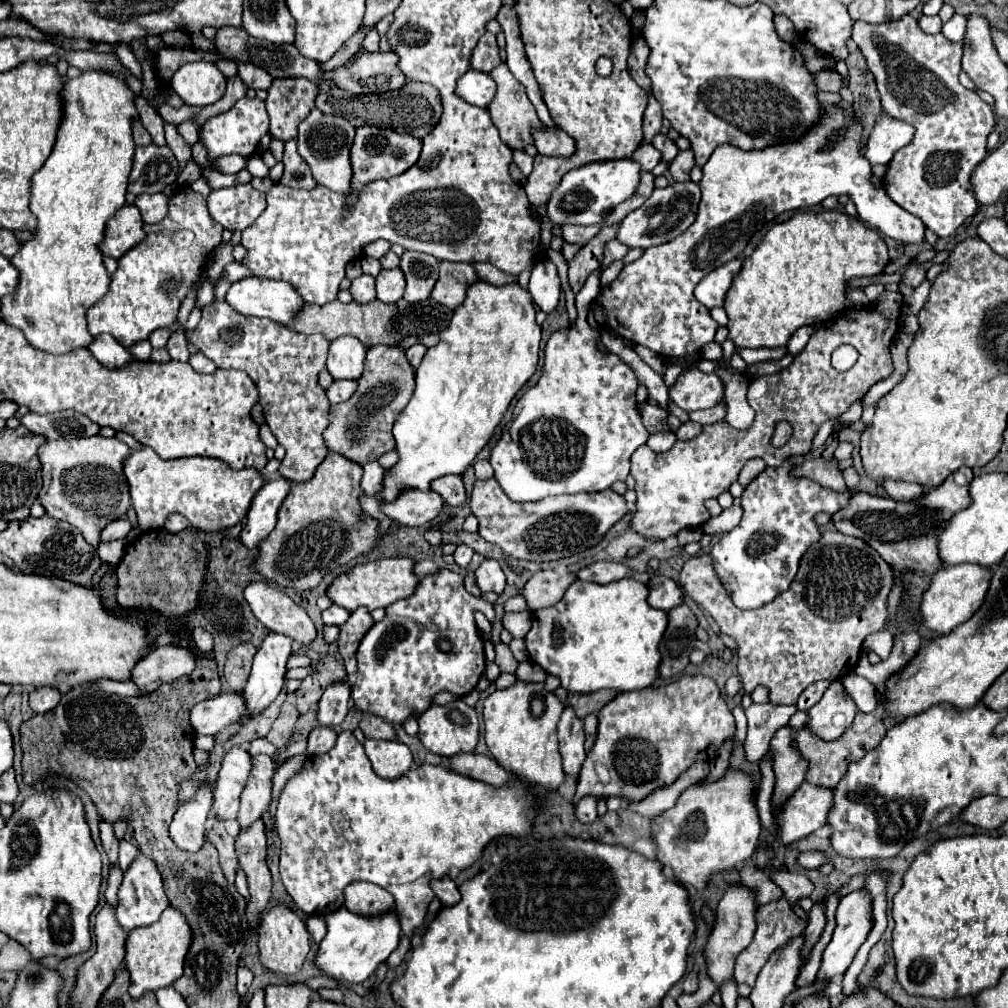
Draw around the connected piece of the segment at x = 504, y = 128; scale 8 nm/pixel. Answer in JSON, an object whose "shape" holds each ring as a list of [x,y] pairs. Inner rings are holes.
{"shape":[[[500,63],[492,73],[492,79],[496,81],[498,85],[498,93],[494,97],[494,101],[488,105],[488,111],[492,115],[492,123],[496,125],[496,129],[500,131],[500,137],[502,141],[508,145],[508,147],[514,147],[514,149],[524,149],[526,145],[532,145],[532,137],[530,137],[530,129],[532,127],[542,127],[542,121],[538,119],[536,111],[534,111],[534,105],[528,101],[528,95],[526,95],[526,89],[524,85],[520,85],[514,75],[510,73],[508,65],[506,63]]]}

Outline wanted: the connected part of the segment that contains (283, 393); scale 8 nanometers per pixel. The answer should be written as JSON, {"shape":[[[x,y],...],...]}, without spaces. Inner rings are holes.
{"shape":[[[212,301],[202,307],[202,319],[194,333],[186,333],[208,359],[220,369],[240,369],[258,387],[258,401],[264,409],[264,419],[286,449],[278,473],[292,483],[312,479],[316,467],[328,455],[322,433],[328,425],[330,401],[318,383],[318,373],[326,369],[328,341],[318,335],[296,333],[282,323],[262,317],[246,317],[236,313],[226,301]]]}

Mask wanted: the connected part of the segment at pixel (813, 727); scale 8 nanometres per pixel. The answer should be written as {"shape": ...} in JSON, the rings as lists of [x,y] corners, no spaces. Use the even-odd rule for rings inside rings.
{"shape":[[[834,681],[824,691],[822,699],[806,713],[808,719],[804,727],[822,741],[834,741],[852,725],[858,707],[854,705],[852,697],[844,691],[844,687],[838,681]]]}

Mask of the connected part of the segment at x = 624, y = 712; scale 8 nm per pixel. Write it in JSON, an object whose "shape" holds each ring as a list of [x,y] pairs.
{"shape":[[[704,675],[680,677],[662,687],[624,691],[598,713],[598,719],[598,737],[594,747],[586,753],[576,785],[574,805],[582,795],[618,795],[630,801],[642,801],[654,789],[674,783],[696,761],[712,761],[718,755],[720,745],[734,737],[732,711],[722,699],[718,685]]]}

